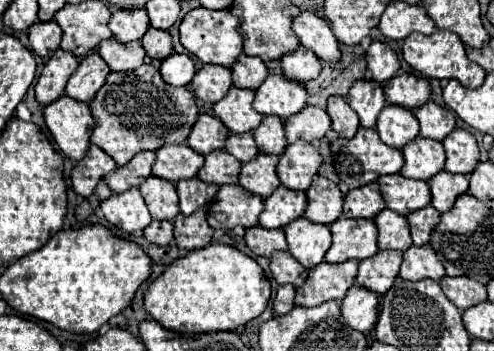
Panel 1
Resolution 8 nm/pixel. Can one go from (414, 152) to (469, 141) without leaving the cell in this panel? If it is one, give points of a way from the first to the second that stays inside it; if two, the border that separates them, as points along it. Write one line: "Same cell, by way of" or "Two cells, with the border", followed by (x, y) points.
Two cells, with the border (442, 142), (443, 147), (446, 151), (446, 161), (444, 170)

